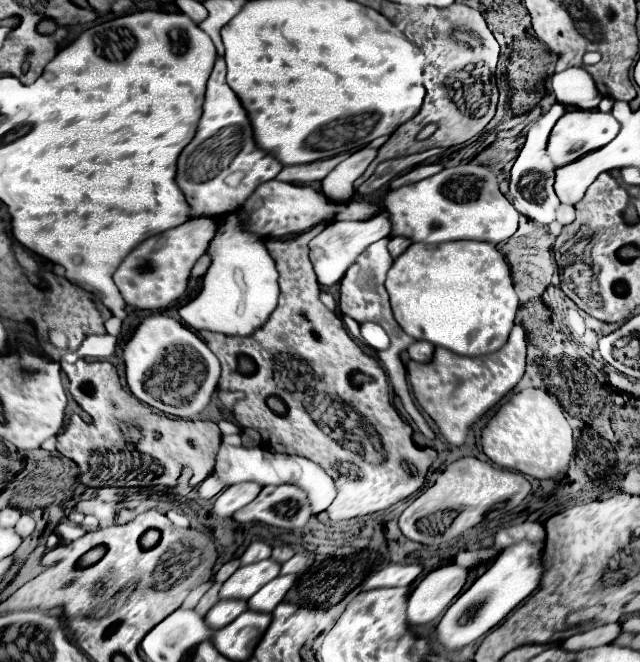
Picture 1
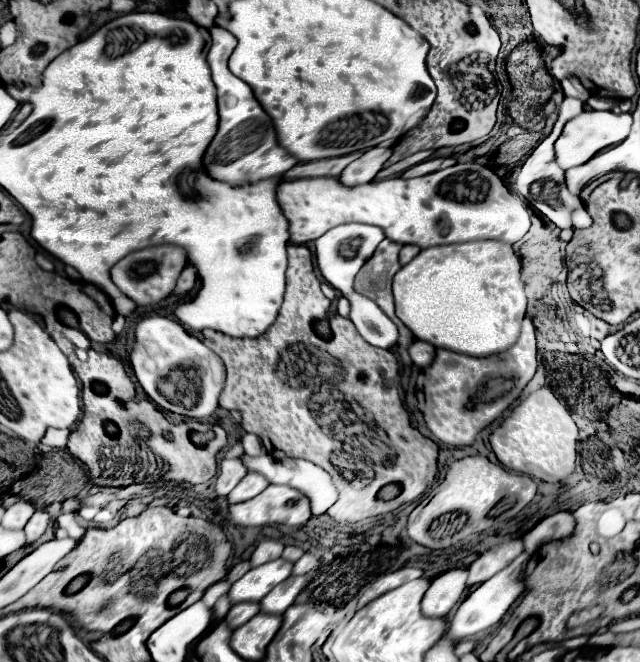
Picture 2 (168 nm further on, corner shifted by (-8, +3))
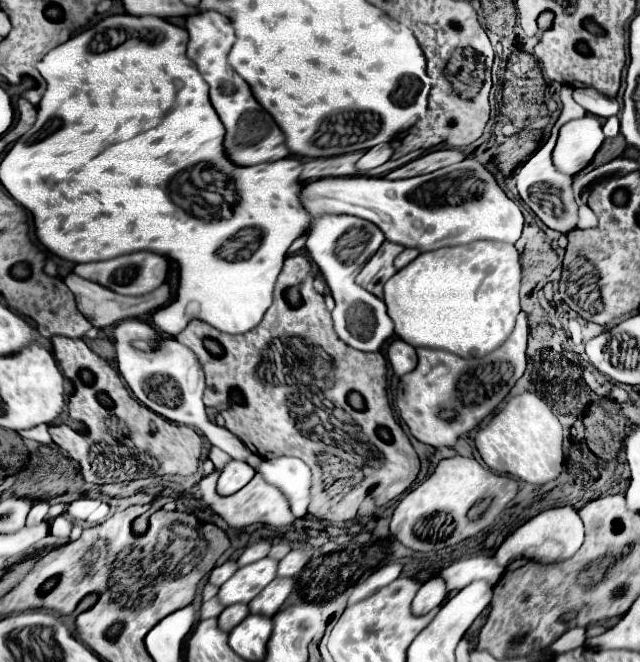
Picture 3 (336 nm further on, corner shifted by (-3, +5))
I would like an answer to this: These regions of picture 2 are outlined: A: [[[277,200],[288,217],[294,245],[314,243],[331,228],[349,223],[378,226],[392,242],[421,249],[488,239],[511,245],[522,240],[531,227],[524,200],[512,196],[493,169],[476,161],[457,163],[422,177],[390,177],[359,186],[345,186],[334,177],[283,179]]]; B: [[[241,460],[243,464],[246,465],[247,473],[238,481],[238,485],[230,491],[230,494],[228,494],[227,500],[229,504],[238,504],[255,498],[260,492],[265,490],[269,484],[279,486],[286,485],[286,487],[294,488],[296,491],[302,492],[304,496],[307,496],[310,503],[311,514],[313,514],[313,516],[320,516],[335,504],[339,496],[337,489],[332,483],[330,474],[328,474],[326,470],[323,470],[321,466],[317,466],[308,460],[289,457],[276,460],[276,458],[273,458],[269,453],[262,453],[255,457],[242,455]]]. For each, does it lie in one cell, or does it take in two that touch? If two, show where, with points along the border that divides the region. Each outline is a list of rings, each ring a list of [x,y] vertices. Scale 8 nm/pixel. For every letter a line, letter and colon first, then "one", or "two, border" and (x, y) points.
A: one
B: two, border (247, 471), (254, 470), (259, 472), (269, 483)

